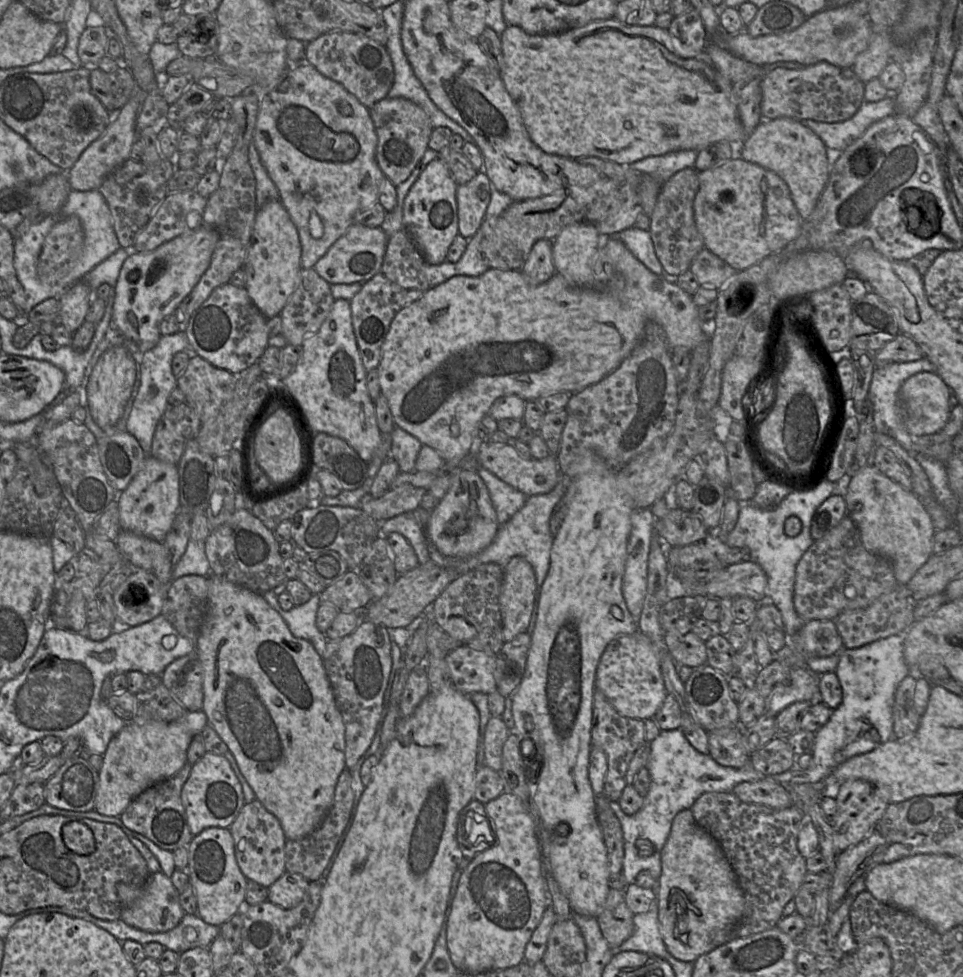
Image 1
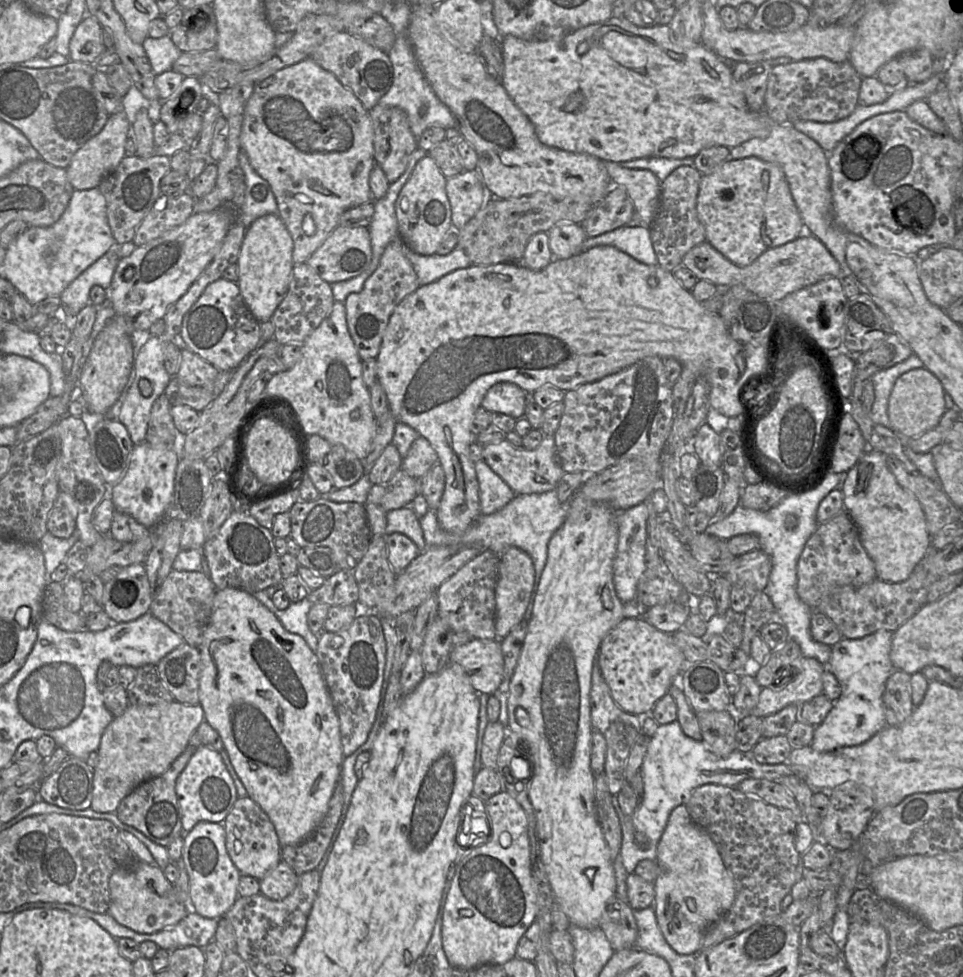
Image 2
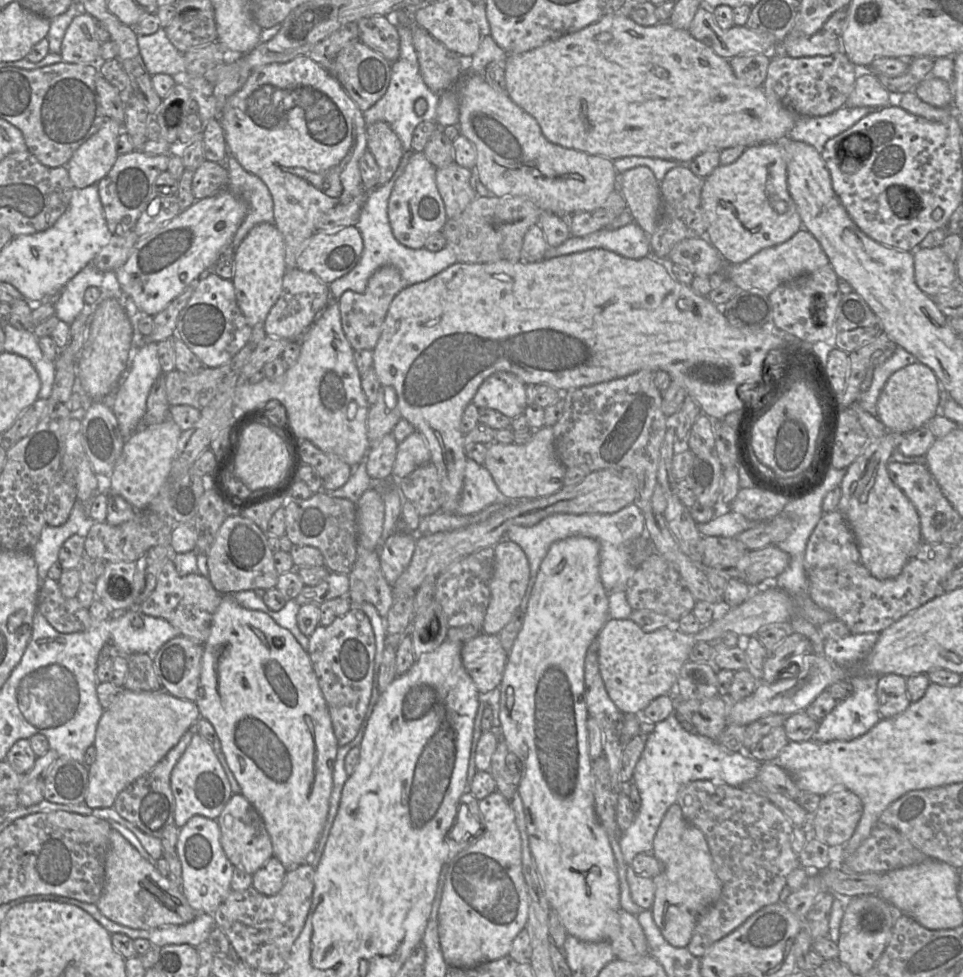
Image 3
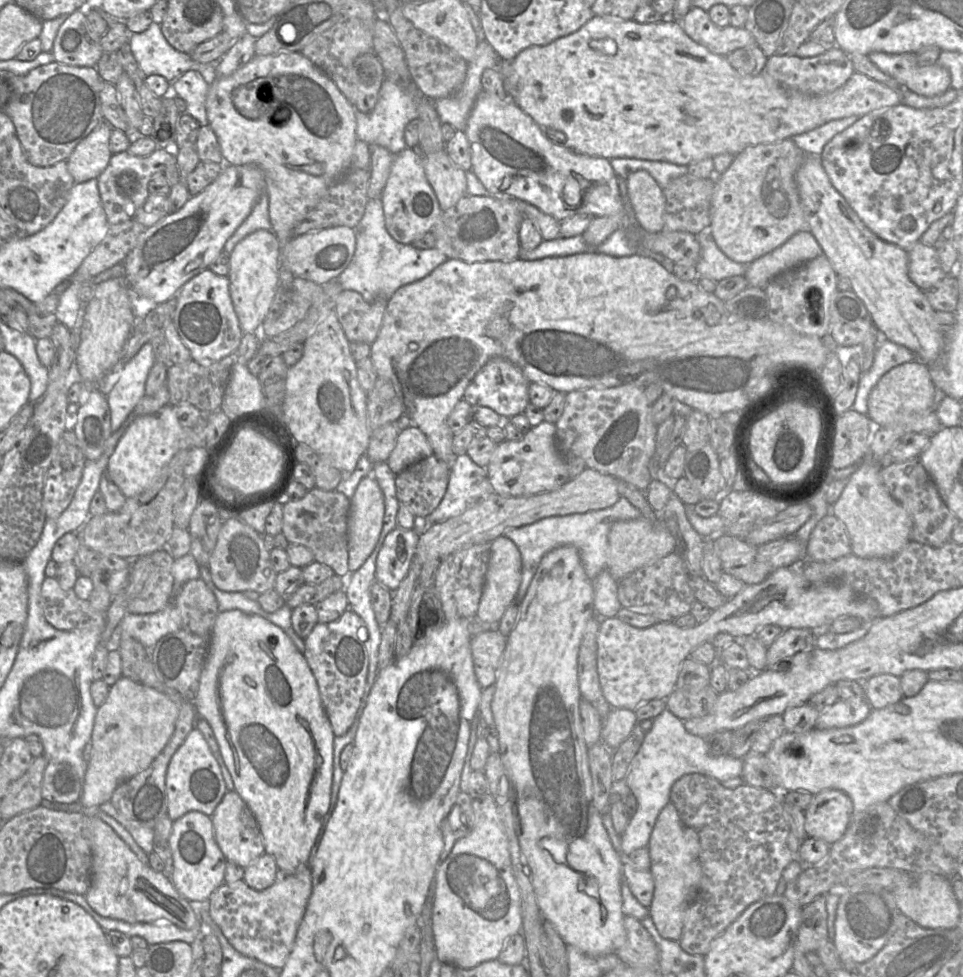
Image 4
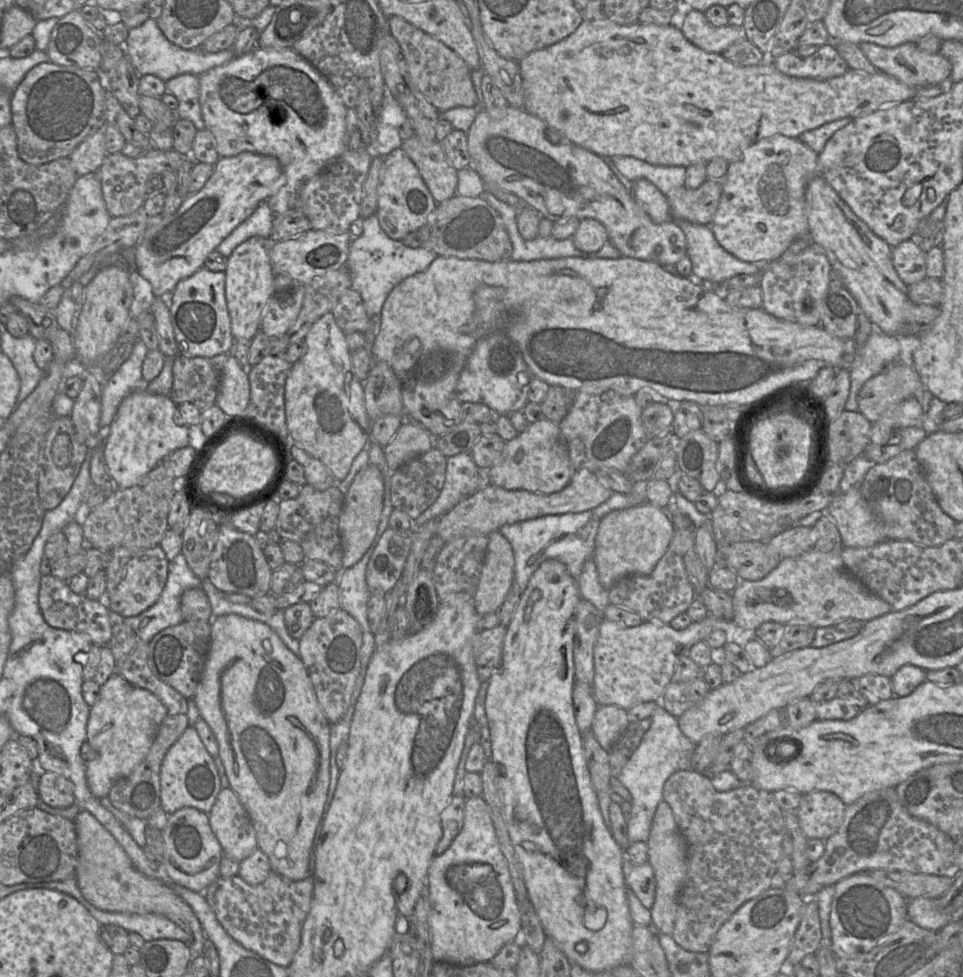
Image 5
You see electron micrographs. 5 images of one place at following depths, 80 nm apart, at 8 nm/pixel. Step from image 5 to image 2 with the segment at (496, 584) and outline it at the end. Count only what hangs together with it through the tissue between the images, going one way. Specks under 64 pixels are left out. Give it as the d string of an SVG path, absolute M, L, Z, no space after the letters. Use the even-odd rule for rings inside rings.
M514 546L507 548L499 560L499 577L495 589L495 632L497 639L503 639L524 618L533 592L535 569L530 556Z

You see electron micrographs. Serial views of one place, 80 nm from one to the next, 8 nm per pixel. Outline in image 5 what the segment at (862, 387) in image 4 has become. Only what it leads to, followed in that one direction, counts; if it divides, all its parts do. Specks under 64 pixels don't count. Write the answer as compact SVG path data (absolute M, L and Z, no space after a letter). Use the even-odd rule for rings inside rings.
M875 329L862 347L856 349L850 372L850 393L845 404L847 411L859 411L857 395L863 384L881 373L887 366L899 362L901 344L896 335Z

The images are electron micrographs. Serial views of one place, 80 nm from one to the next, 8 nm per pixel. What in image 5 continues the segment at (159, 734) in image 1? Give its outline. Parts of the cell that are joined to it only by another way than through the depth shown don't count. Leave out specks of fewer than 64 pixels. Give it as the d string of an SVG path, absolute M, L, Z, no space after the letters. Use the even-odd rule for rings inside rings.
M117 673L100 686L99 697L90 707L87 722L92 759L86 763L86 777L96 798L108 796L113 784L129 775L143 761L166 715L167 709L157 696L131 684Z

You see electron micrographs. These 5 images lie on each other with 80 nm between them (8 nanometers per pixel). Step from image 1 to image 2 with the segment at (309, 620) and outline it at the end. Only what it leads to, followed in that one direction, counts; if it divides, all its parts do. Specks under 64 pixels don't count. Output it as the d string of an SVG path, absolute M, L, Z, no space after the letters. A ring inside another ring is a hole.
M265 591L253 593L254 597L265 605L279 619L284 628L291 633L300 635L308 644L313 652L318 646L318 635L312 633L307 623L307 615L314 603L307 598L292 602L284 609L278 609Z

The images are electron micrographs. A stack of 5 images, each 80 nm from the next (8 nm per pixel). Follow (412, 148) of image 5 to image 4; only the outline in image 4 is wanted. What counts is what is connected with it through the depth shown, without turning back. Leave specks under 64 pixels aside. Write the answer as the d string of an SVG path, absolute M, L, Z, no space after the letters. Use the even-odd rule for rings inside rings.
M444 150L427 155L421 153L421 155L426 178L436 195L441 210L446 211L467 195L466 171L453 164Z

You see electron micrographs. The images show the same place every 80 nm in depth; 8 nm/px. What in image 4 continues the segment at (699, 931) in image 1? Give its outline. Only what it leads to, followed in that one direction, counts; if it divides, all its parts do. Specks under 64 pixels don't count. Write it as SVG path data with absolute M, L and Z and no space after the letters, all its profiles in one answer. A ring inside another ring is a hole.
M669 802L656 819L647 849L651 861L650 872L654 879L649 916L661 937L678 942L684 913L699 893L702 876L699 836L681 821L677 809Z

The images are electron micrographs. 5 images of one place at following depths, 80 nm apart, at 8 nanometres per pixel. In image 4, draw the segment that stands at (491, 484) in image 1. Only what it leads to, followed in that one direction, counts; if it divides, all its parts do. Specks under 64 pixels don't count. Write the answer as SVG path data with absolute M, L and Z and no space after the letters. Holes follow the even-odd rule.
M467 454L456 457L449 470L446 493L437 508L425 519L418 520L417 531L459 516L480 498L494 492L486 468L475 464Z

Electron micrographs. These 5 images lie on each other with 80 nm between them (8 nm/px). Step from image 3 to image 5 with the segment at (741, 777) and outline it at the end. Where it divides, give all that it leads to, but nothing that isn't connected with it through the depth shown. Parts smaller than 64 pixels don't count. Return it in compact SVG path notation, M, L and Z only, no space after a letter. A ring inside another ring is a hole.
M660 703L651 720L652 724L644 733L640 745L616 778L632 795L632 812L627 826L630 844L648 841L656 809L663 800L665 782L678 771L692 770L692 757L696 748L680 730L678 719L669 714Z

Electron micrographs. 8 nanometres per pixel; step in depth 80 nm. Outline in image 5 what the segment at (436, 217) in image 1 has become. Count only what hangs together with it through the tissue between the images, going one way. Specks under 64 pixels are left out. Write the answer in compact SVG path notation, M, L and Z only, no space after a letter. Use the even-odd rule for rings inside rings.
M395 149L384 157L377 187L375 214L380 227L389 238L401 241L408 233L421 229L436 205L417 167L402 149Z

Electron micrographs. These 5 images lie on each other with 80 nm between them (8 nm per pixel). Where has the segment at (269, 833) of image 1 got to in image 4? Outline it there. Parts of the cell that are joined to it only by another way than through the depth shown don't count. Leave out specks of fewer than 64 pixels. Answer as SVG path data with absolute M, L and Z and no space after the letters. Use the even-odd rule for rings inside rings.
M227 791L210 817L212 818L215 840L227 861L235 862L246 868L265 853L258 822L236 791Z

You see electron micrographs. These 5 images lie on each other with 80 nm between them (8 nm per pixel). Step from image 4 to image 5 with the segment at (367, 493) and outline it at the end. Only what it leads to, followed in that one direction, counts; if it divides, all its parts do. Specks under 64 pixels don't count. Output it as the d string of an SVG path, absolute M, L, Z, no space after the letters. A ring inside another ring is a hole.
M368 464L356 474L345 494L344 505L338 522L344 569L355 565L374 541L383 509L384 489L381 471L376 466Z

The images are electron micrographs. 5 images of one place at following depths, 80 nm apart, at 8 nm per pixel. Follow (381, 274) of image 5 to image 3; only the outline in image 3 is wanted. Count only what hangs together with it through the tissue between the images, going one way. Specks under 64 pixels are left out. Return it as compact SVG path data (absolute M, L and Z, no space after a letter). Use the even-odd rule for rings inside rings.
M410 150L404 153L397 170L387 183L378 185L373 190L368 191L361 208L359 220L355 225L363 240L363 251L358 263L351 271L328 285L333 300L337 301L347 290L363 293L371 275L385 265L391 265L398 269L408 286L426 281L458 262L449 247L444 247L438 252L431 252L425 248L411 249L402 245L392 233L387 213L388 200L395 181L403 173L413 152L413 150Z

